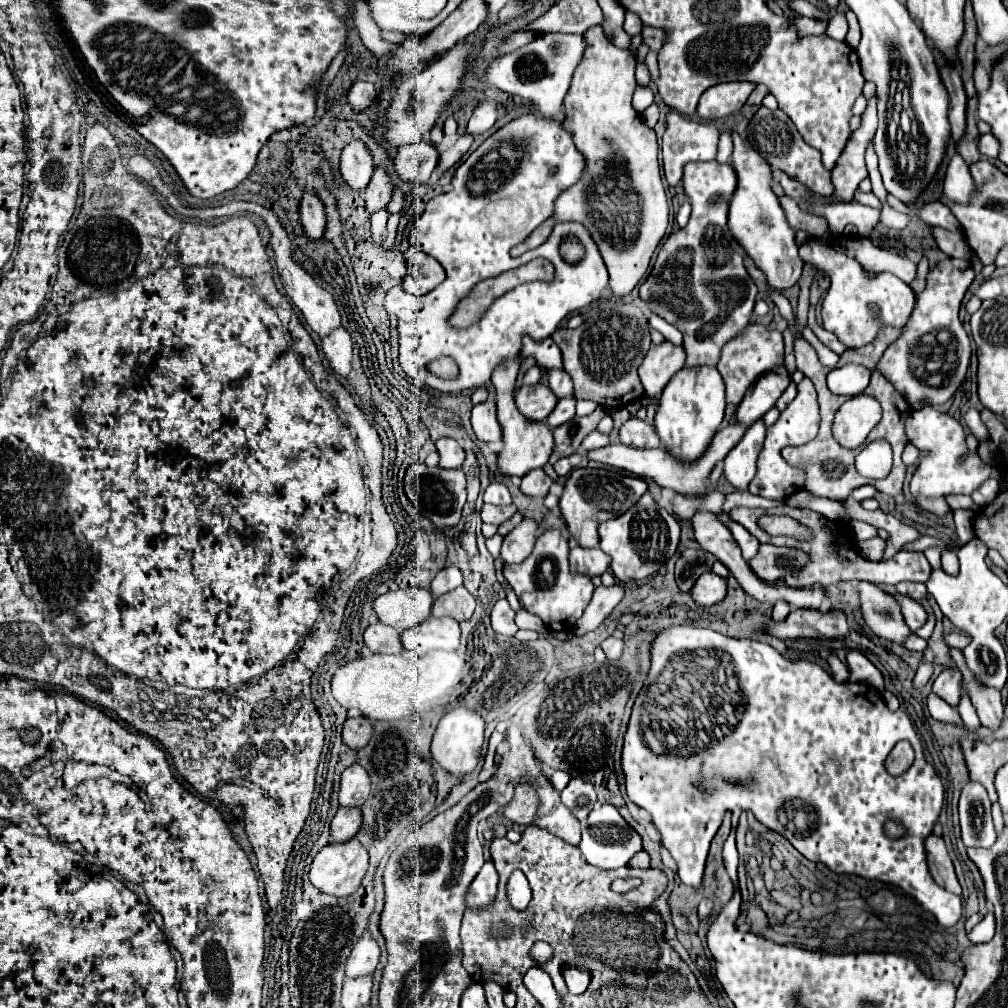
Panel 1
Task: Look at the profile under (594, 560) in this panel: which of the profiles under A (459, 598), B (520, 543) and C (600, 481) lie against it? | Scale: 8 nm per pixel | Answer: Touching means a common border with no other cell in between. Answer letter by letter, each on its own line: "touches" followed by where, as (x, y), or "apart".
A: apart
B: apart
C: touches (588, 547)

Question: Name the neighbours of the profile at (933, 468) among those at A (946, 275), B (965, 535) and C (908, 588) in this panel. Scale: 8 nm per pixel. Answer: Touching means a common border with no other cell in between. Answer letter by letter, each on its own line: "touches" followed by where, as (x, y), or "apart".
A: touches (924, 405)
B: apart
C: apart

